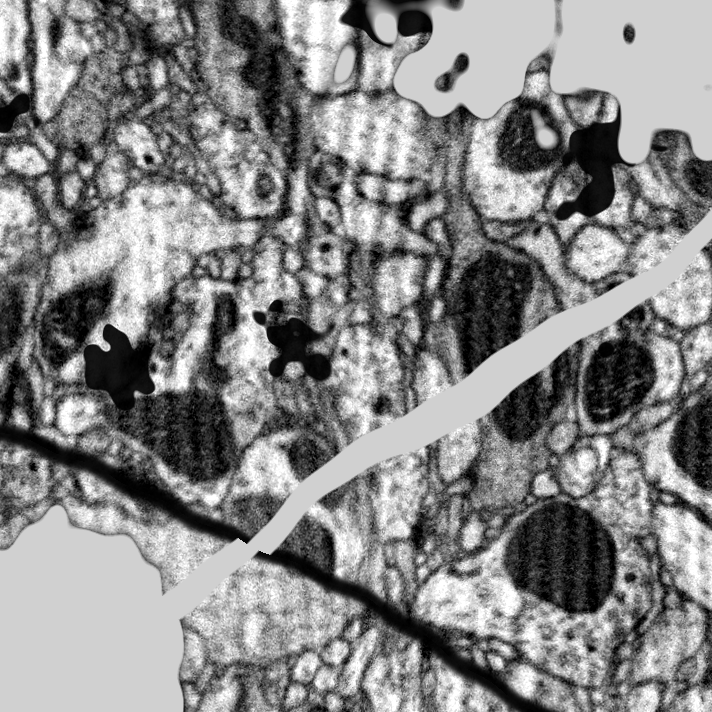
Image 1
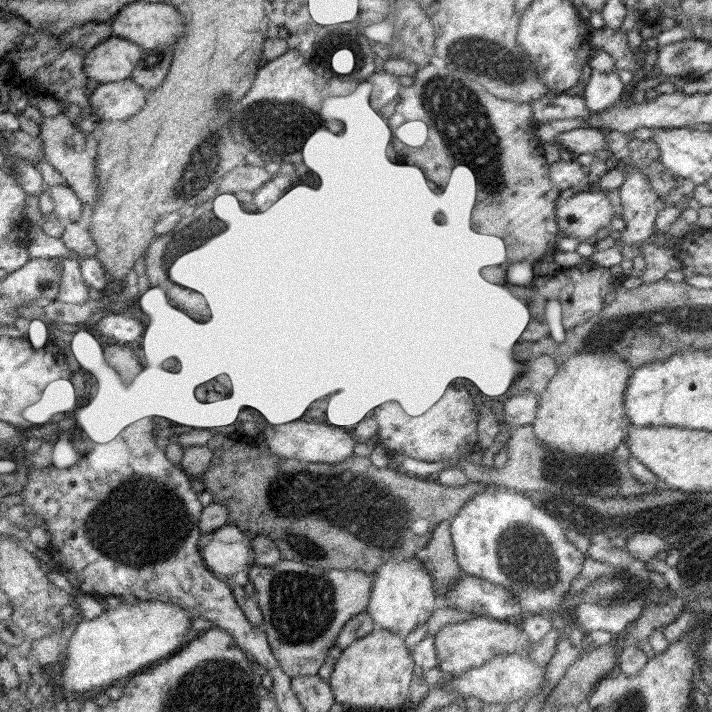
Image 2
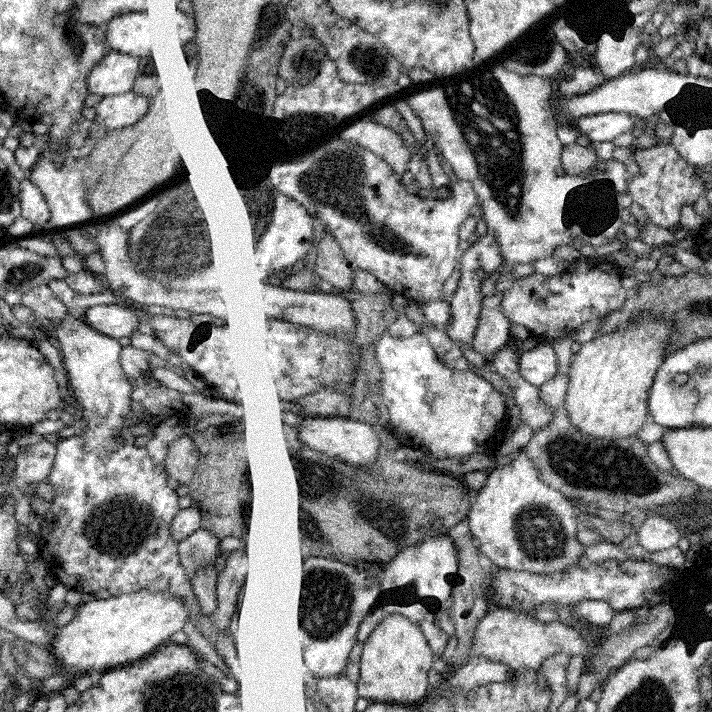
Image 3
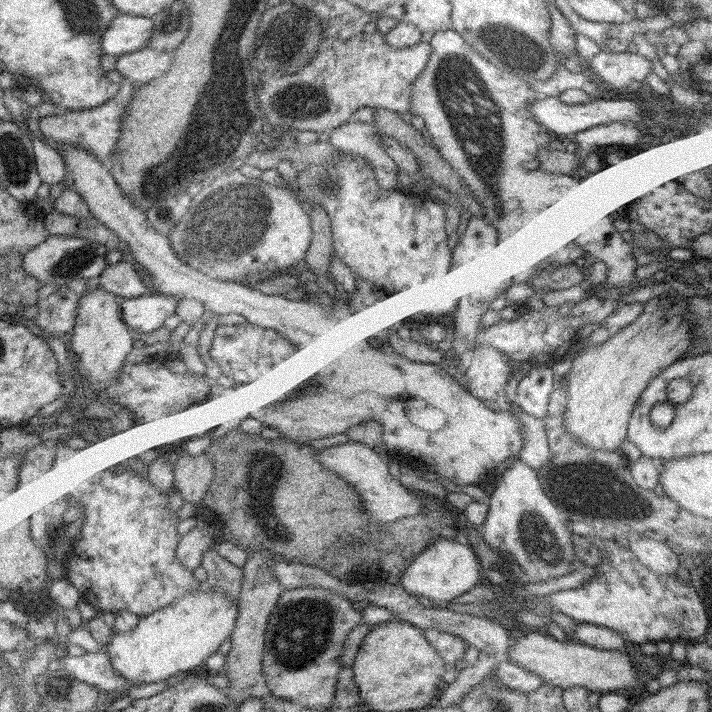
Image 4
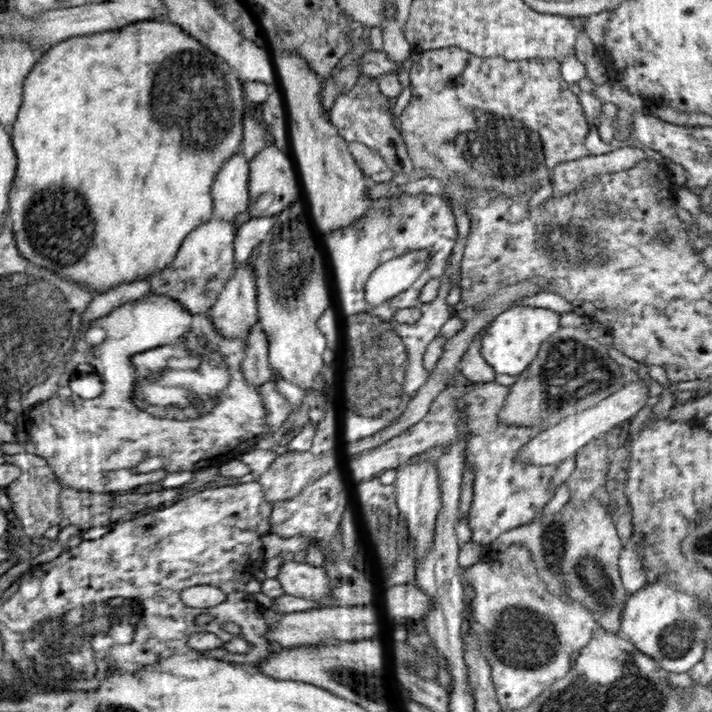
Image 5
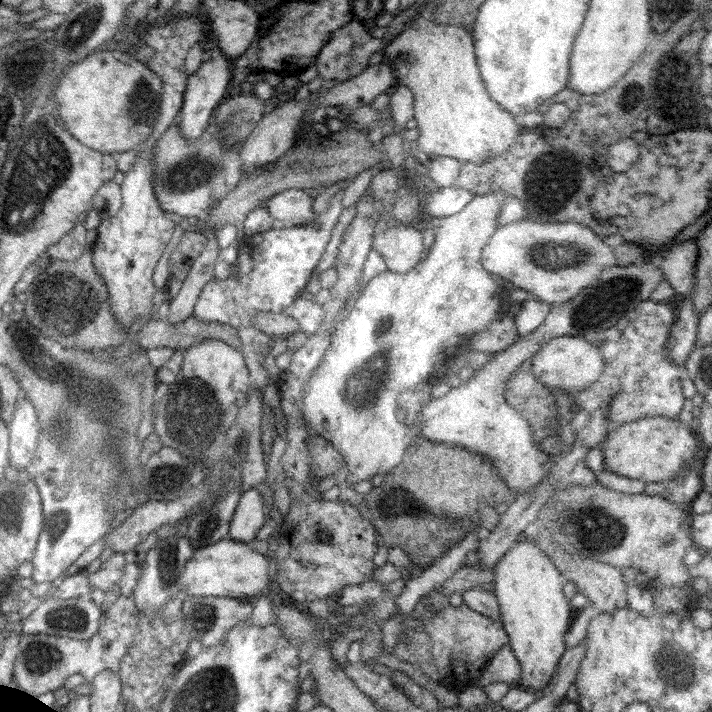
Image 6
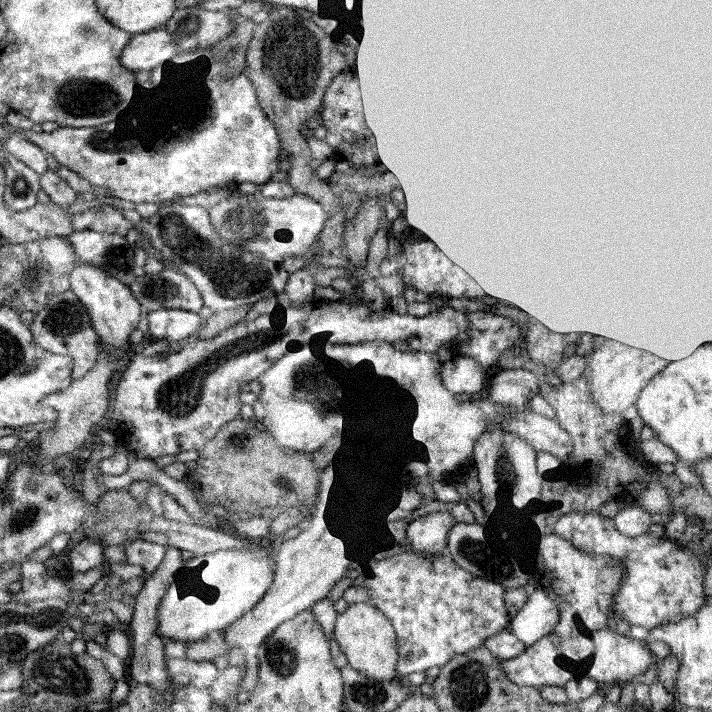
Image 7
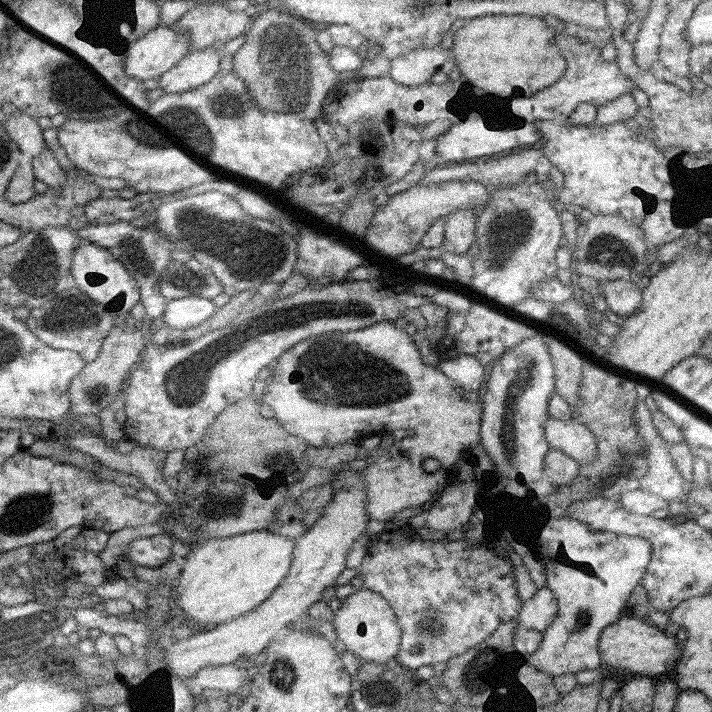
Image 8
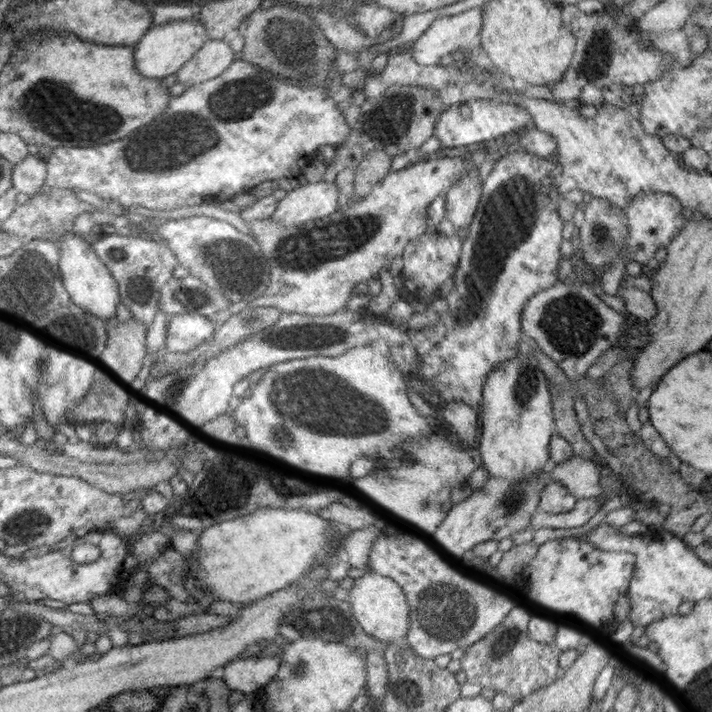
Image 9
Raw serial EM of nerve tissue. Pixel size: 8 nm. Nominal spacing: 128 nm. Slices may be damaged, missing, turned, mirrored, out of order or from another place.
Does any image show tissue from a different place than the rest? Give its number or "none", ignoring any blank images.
5

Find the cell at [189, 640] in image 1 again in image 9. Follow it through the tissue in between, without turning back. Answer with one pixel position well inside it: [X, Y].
[214, 58]

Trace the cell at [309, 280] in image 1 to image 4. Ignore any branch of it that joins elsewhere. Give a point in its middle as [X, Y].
[432, 421]

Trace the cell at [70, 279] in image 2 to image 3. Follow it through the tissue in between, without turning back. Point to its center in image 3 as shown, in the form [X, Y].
[43, 302]

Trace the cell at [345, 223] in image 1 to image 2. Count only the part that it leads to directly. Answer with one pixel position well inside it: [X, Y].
[537, 373]

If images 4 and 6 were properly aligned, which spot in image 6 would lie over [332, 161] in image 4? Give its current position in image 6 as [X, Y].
[184, 309]

